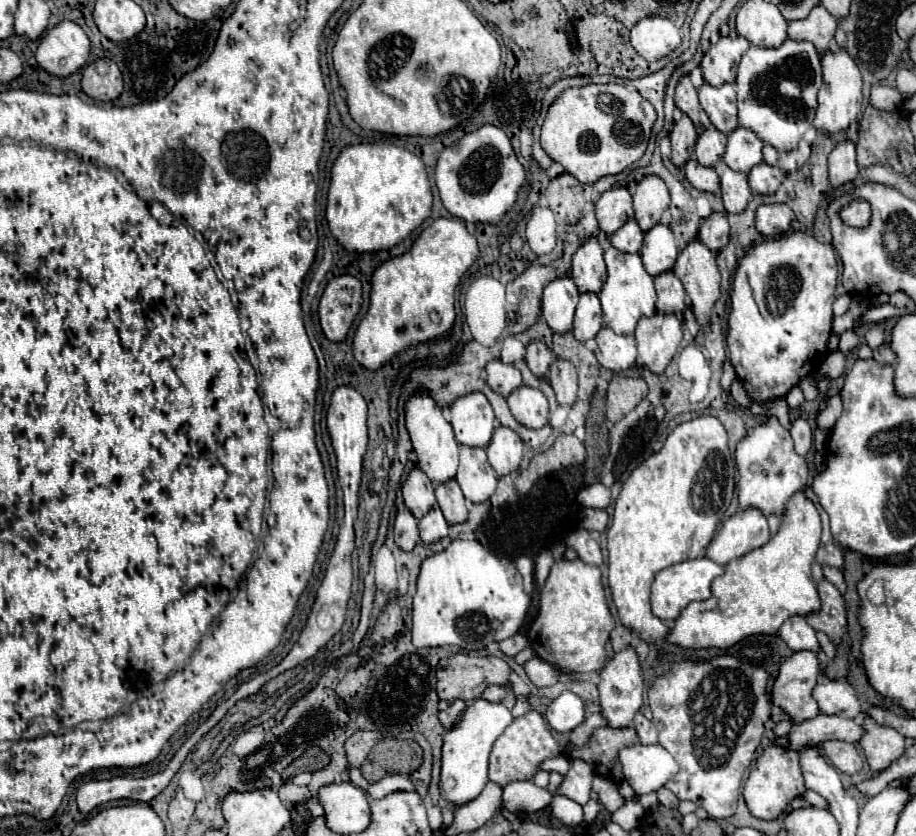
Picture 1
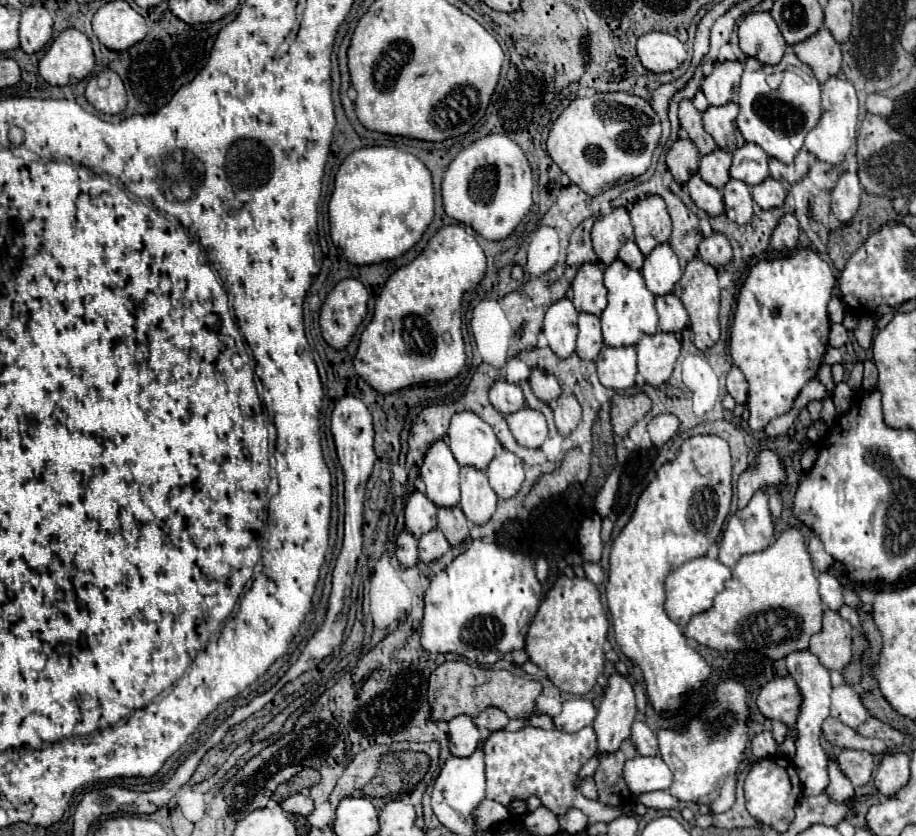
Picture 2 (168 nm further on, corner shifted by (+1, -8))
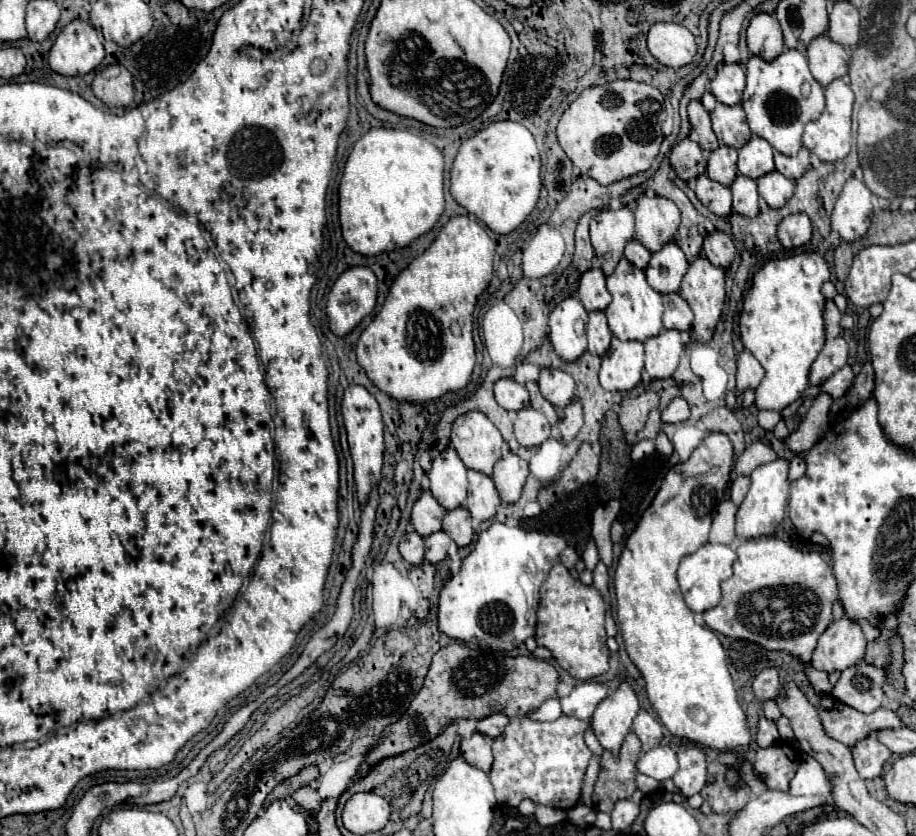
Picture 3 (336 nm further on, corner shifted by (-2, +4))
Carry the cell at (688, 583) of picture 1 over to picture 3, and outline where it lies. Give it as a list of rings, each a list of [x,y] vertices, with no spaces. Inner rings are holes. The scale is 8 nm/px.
[[[703,544],[697,552],[683,556],[679,570],[677,570],[677,582],[681,586],[683,600],[691,612],[705,612],[719,604],[721,600],[721,582],[731,578],[733,574],[733,562],[737,560],[737,554],[723,544]]]

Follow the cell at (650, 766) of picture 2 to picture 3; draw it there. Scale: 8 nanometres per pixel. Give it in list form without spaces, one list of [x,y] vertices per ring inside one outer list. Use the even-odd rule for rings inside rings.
[[[657,746],[639,758],[637,772],[663,782],[677,772],[677,756],[669,746]]]

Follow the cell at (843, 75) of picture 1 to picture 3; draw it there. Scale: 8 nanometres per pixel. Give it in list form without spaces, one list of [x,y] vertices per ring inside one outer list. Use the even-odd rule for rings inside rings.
[[[837,78],[829,86],[825,86],[825,98],[827,98],[827,106],[825,106],[823,114],[817,120],[813,120],[811,124],[805,126],[803,144],[819,160],[837,162],[837,160],[843,160],[849,154],[849,148],[851,148],[851,110],[853,110],[855,94],[843,78]]]

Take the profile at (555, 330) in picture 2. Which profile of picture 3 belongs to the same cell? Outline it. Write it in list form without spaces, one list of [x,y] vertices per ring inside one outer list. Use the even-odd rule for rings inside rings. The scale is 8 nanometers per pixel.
[[[565,298],[549,316],[549,340],[563,360],[575,360],[587,350],[587,310],[577,298]]]

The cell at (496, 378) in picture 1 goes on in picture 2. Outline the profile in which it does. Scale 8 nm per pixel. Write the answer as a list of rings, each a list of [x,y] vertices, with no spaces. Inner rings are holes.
[[[506,380],[494,382],[490,390],[490,404],[500,412],[500,414],[512,414],[524,408],[524,394],[516,384],[510,384]]]

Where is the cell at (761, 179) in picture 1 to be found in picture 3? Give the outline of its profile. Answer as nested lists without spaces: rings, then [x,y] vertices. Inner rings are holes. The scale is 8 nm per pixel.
[[[777,170],[757,178],[757,186],[759,186],[759,196],[771,206],[771,208],[781,208],[785,206],[785,202],[793,196],[795,190],[795,182],[785,178],[783,174],[779,174]]]

